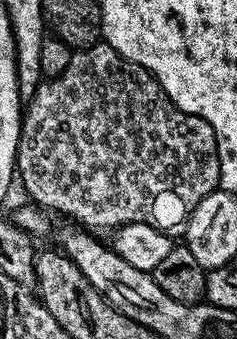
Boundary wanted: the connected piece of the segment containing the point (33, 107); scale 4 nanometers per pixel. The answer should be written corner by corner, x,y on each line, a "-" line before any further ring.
97,41
91,47
73,50
70,65
62,69
62,73
53,79
45,78
38,85
32,99
27,100
22,111
20,124
20,144
16,146
16,171
18,179
24,183
64,183
64,195
68,199
96,199
96,211
100,215
116,215
116,223
143,223
145,220
155,221
160,225
172,222
174,226
183,228
191,217
192,211
210,192
217,190
220,181
220,158
214,129
200,115
191,115
179,111
170,101
168,94
158,85
152,72
124,59
113,47
103,41

